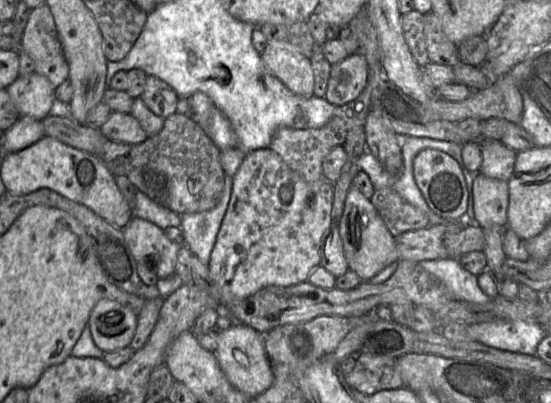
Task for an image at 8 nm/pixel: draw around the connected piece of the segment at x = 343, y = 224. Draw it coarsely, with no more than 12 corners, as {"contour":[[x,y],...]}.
{"contour":[[349,187],[337,226],[348,267],[367,281],[398,262],[370,199]]}

